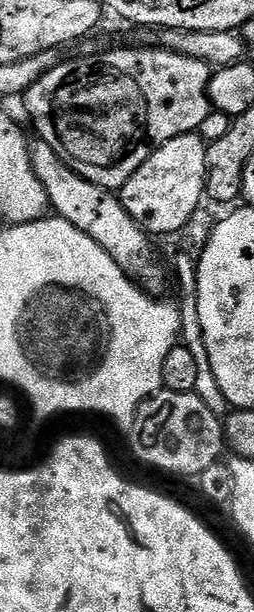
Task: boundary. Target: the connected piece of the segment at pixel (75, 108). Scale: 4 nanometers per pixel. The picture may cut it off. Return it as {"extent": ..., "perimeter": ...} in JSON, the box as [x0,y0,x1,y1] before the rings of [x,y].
{"extent":[25,45,213,192],"perimeter":[[[159,45],[140,46],[119,47],[116,51],[107,49],[101,55],[90,55],[84,59],[78,57],[64,58],[61,65],[49,69],[35,85],[27,90],[25,96],[27,115],[31,118],[32,125],[35,126],[34,134],[49,145],[53,145],[53,153],[57,153],[57,157],[61,157],[61,161],[65,165],[69,165],[69,169],[73,169],[81,177],[93,181],[93,185],[101,185],[114,192],[122,189],[125,181],[129,181],[129,177],[133,177],[133,173],[137,173],[137,169],[141,169],[141,165],[145,160],[161,145],[165,145],[165,141],[173,141],[173,137],[198,132],[200,130],[199,126],[210,117],[211,113],[213,114],[213,106],[207,93],[213,71],[208,64],[203,63],[201,60],[195,60],[193,57],[183,56],[181,53],[164,50]]]}

